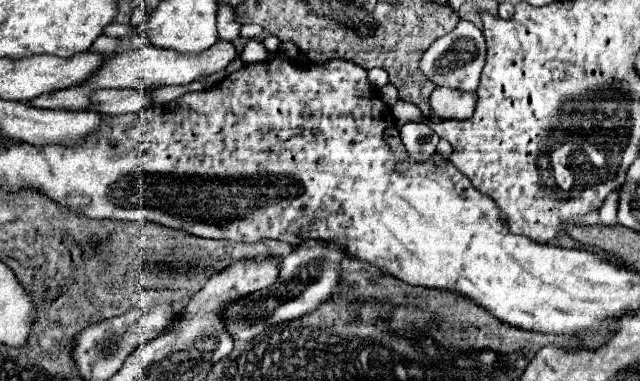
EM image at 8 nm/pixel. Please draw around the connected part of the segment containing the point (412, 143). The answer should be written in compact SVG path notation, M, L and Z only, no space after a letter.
M408 122L400 128L400 138L410 154L410 158L422 162L428 160L434 152L436 152L436 144L438 144L438 134L422 122Z

